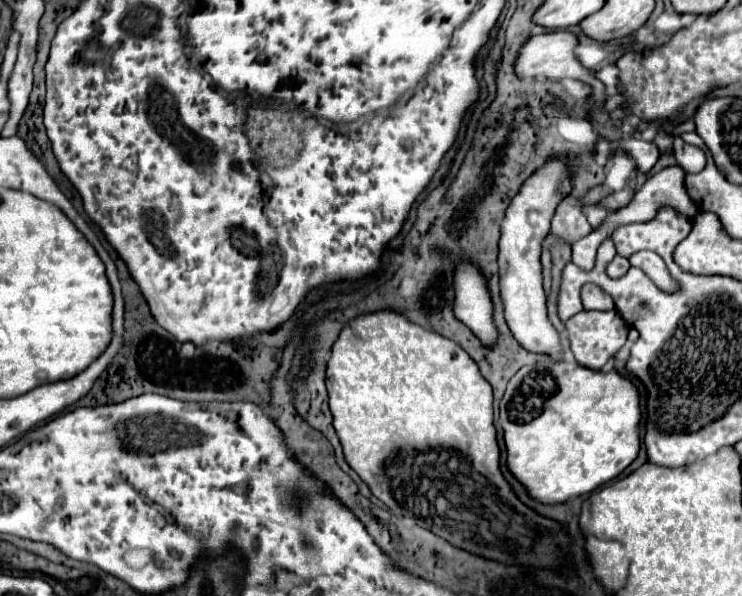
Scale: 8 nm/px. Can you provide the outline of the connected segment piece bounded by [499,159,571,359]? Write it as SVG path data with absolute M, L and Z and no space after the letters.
M549 159L545 167L537 169L513 197L505 219L501 221L501 239L499 239L499 285L501 299L505 305L505 319L519 341L531 353L549 355L561 359L563 345L561 335L551 325L545 307L545 291L541 277L541 243L549 233L551 217L561 203L561 199L571 191L571 175L563 159Z

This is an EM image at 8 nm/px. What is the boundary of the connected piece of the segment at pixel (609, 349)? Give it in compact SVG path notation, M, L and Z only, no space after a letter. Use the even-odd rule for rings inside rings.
M581 311L571 317L567 323L567 333L571 341L571 351L579 365L587 365L589 369L603 369L603 365L625 345L629 325L621 319L617 311Z

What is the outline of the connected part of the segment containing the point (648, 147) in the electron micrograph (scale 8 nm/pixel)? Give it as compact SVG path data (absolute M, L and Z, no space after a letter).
M625 137L623 139L623 149L631 149L631 157L635 161L635 169L649 173L651 167L657 163L659 159L659 149L655 147L655 143L647 143L647 141L639 141L633 137Z

